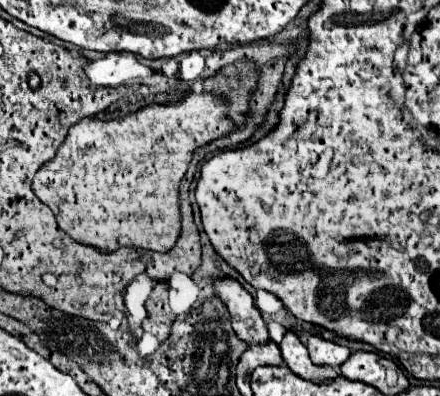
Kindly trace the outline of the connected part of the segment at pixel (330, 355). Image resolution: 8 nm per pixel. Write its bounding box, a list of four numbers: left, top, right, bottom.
[307,335,351,367]

